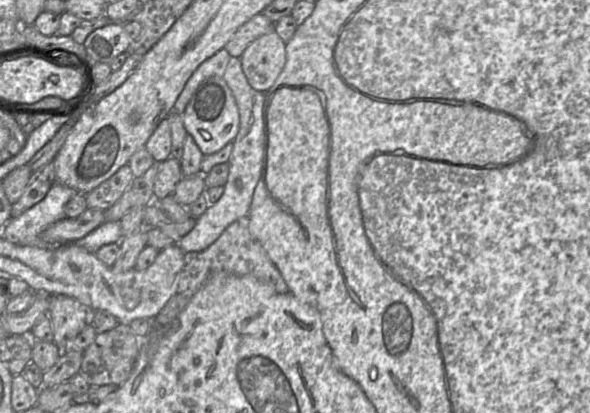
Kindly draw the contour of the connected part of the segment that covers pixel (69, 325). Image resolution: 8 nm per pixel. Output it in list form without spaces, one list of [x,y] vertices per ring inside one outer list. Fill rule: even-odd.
[[[51,295],[48,316],[52,323],[53,342],[61,349],[67,340],[92,325],[94,314],[94,309],[70,296]]]

